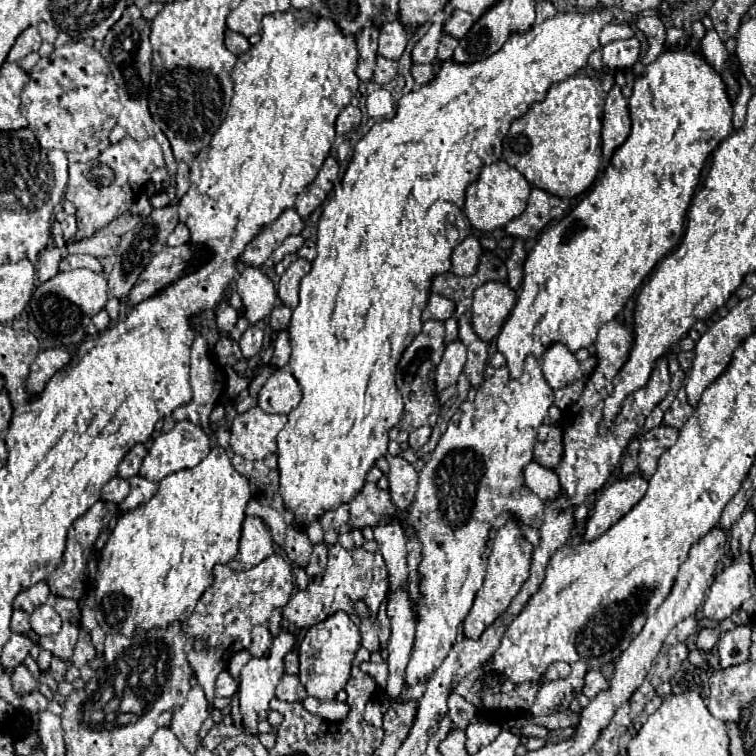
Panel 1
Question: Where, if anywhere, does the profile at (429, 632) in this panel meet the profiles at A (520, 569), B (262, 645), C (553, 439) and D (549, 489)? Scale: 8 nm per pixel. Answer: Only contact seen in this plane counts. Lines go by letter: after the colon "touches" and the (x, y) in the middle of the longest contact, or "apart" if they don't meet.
A: touches (478, 590)
B: apart
C: touches (536, 440)
D: touches (527, 485)

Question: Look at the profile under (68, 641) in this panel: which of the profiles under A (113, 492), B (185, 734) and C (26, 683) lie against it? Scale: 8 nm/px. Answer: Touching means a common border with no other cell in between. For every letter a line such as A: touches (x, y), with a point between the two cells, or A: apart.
A: apart
B: apart
C: apart

